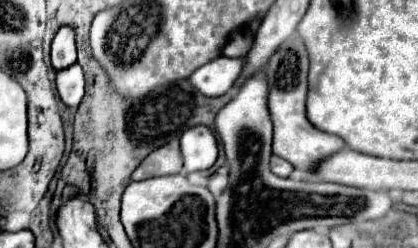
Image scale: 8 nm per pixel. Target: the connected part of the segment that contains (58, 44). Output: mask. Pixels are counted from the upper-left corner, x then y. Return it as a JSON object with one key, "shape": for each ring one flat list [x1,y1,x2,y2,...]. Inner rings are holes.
{"shape":[[60,27,52,41,52,67,62,71,76,63,76,43,72,27]]}

